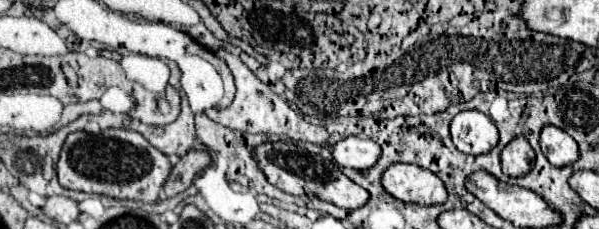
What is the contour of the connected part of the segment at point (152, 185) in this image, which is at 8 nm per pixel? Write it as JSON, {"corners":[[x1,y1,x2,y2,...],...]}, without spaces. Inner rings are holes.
{"corners":[[107,129,97,135,75,131,65,139,57,161,57,179,65,189,145,203,159,199,169,171,171,163,167,155,155,149,143,135,129,129]]}

